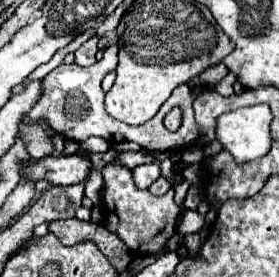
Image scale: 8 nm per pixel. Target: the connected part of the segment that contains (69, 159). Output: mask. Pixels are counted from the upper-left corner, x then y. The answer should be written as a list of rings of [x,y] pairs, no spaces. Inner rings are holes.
[[[63,155],[45,157],[41,161],[23,163],[21,175],[31,175],[31,179],[47,179],[51,185],[77,185],[83,183],[91,173],[91,161],[87,155]]]

